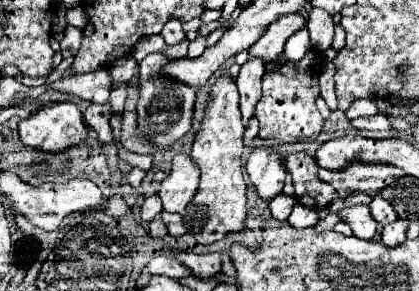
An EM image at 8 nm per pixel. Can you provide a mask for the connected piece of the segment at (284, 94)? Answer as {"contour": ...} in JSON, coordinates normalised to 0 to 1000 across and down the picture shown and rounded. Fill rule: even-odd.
{"contour":[[[747,168],[714,210],[714,216],[680,216],[656,244],[637,244],[628,258],[628,326],[609,361],[609,402],[618,409],[618,471],[666,478],[666,491],[699,491],[699,485],[747,485],[757,457],[771,443],[771,402],[752,368],[752,340],[761,333],[761,258],[771,230],[771,196],[761,175]]]}

